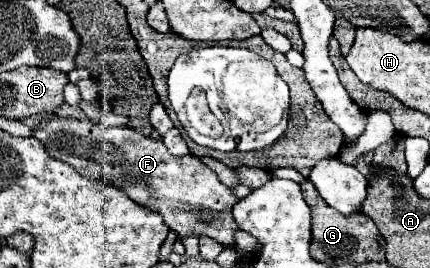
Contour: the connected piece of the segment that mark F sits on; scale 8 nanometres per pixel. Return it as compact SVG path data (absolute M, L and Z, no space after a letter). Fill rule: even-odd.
M59 115L43 117L41 123L35 127L33 137L43 143L43 147L47 149L47 153L53 159L69 163L83 177L89 177L89 179L103 177L109 183L113 183L117 189L125 191L135 203L159 211L163 215L163 219L167 221L167 227L171 231L175 231L179 237L207 235L207 237L219 241L223 247L235 249L235 235L233 233L239 231L239 227L235 225L231 211L239 199L235 197L235 191L225 187L217 179L217 175L207 165L203 165L203 161L199 157L195 157L195 155L175 157L167 151L167 147L163 145L161 139L145 137L131 127L121 127L121 125L111 127L105 123L95 123L91 119L67 119L67 117L59 117Z

